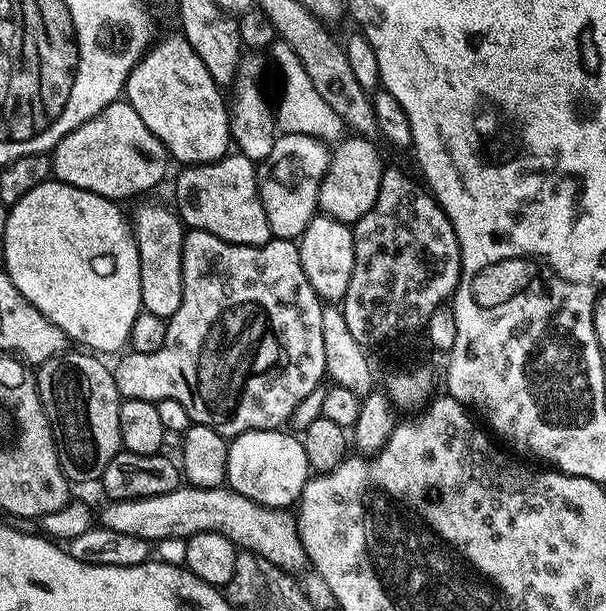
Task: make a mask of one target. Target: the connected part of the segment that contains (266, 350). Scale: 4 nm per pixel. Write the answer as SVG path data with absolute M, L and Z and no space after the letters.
M189 229L185 234L183 245L183 295L181 306L172 317L168 318L167 339L159 351L150 353L126 352L121 362L112 366L111 372L115 379L115 387L121 392L122 398L143 399L159 402L163 399L175 399L175 403L187 411L190 422L194 425L206 425L226 439L239 436L240 433L256 429L281 429L288 426L293 419L293 412L317 385L326 380L327 374L323 353L322 311L323 302L311 287L307 275L303 271L301 251L297 241L279 241L271 239L265 245L236 245L227 243L215 235L202 229Z

